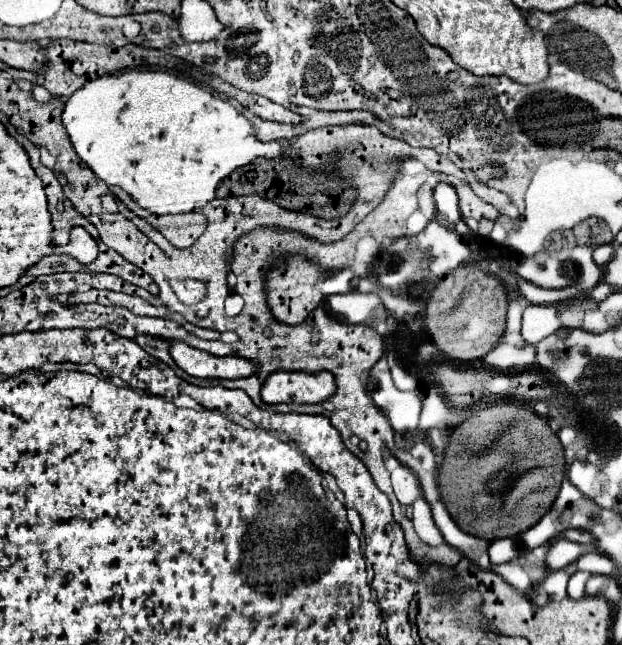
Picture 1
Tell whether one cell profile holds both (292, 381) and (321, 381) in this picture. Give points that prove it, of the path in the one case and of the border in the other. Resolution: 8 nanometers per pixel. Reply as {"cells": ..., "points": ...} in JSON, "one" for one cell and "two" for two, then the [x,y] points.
{"cells":"one","points":[[310,383]]}

